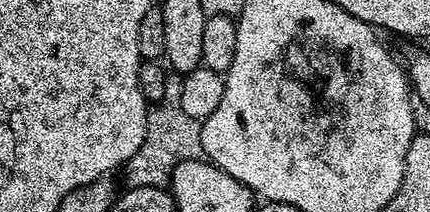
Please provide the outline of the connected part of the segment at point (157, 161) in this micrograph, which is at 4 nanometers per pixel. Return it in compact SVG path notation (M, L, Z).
M169 91L162 102L154 104L147 113L145 141L141 149L124 164L125 184L129 189L141 187L164 188L170 180L172 169L181 161L206 158L201 145L202 122L180 108L176 92Z

